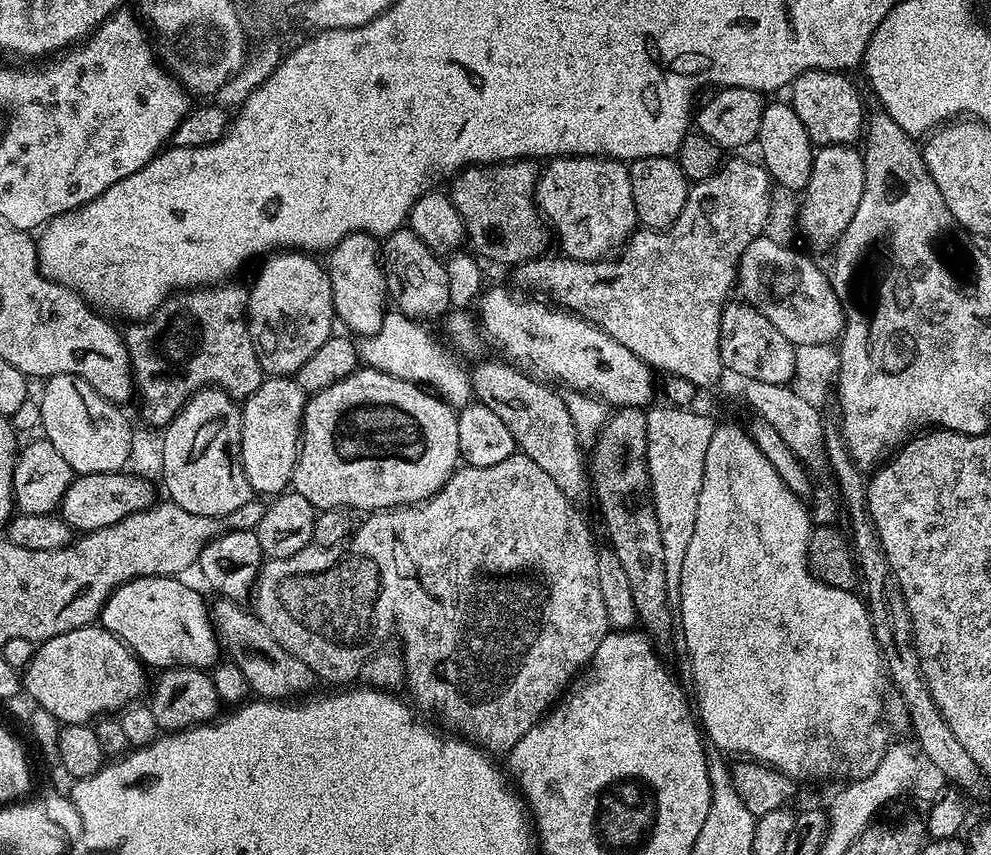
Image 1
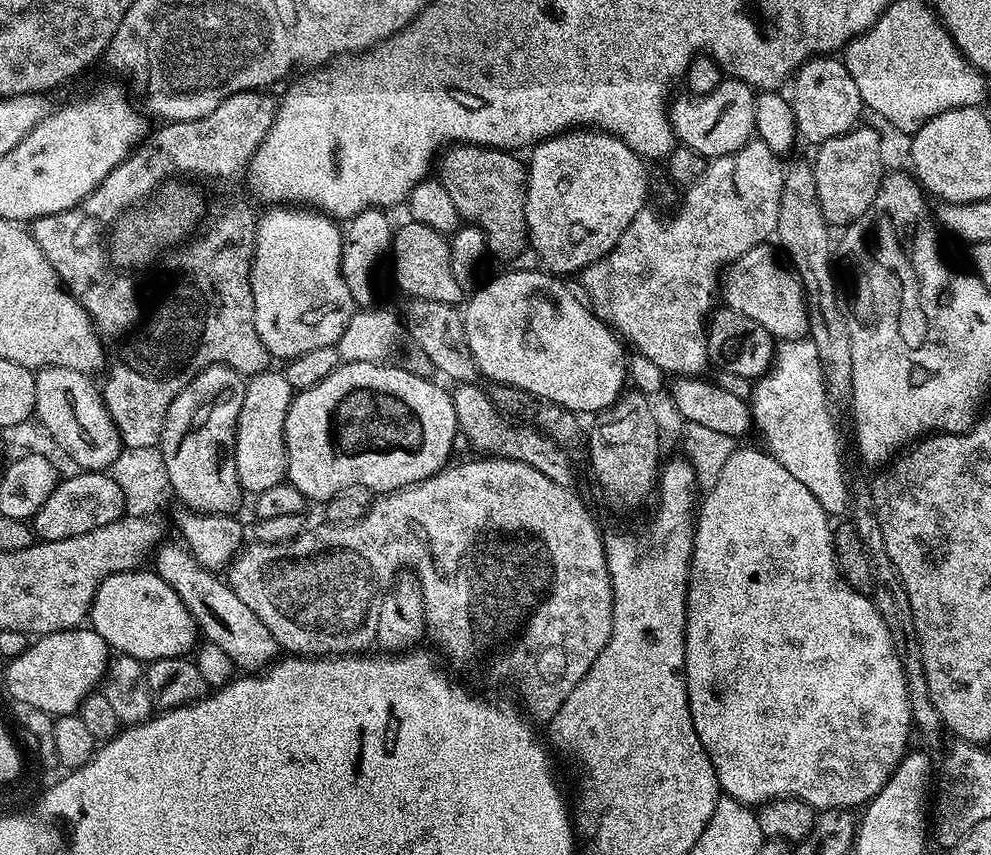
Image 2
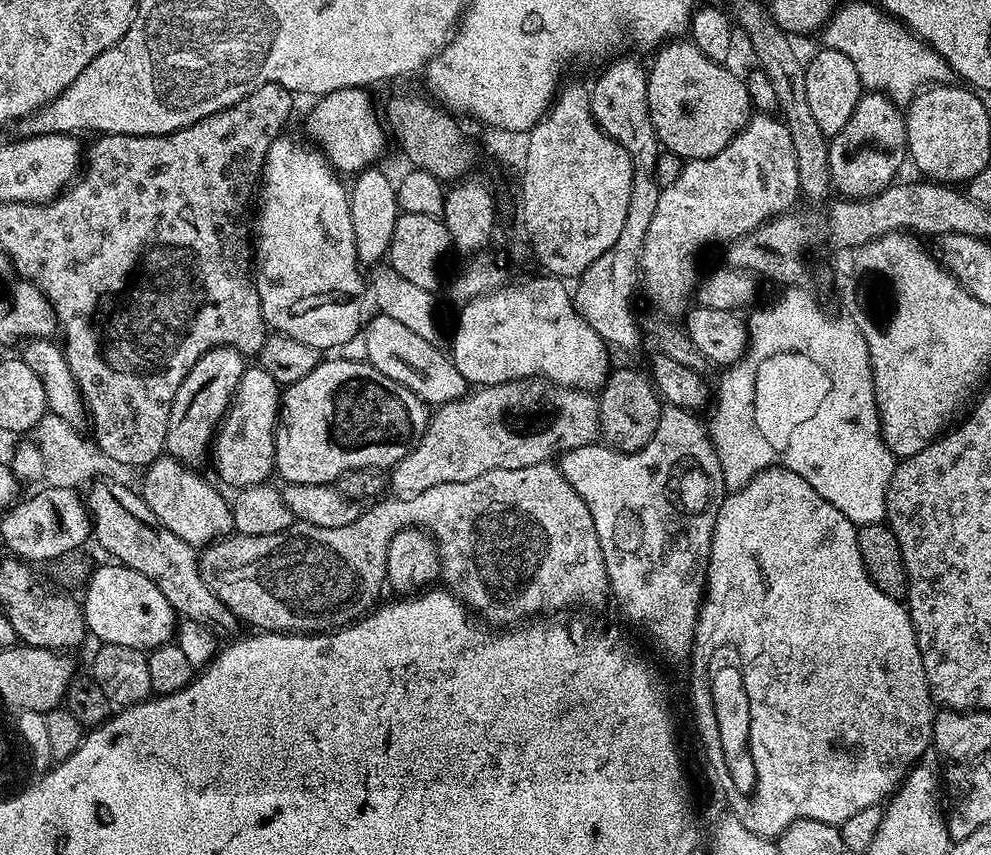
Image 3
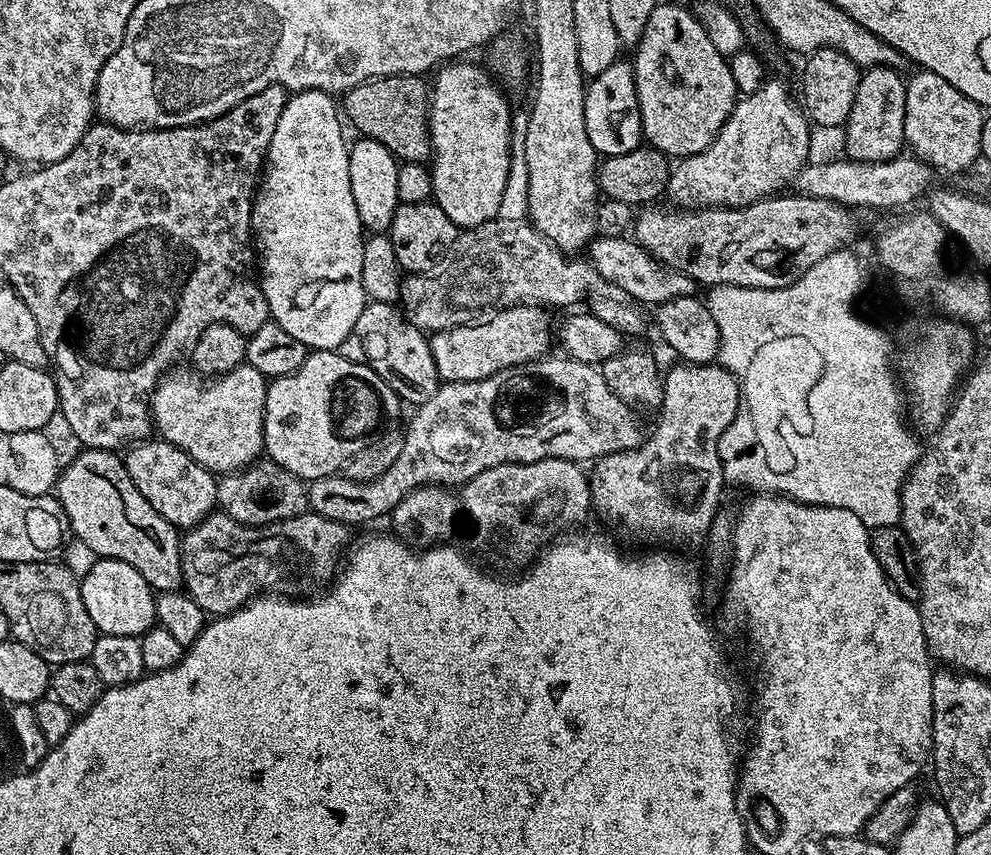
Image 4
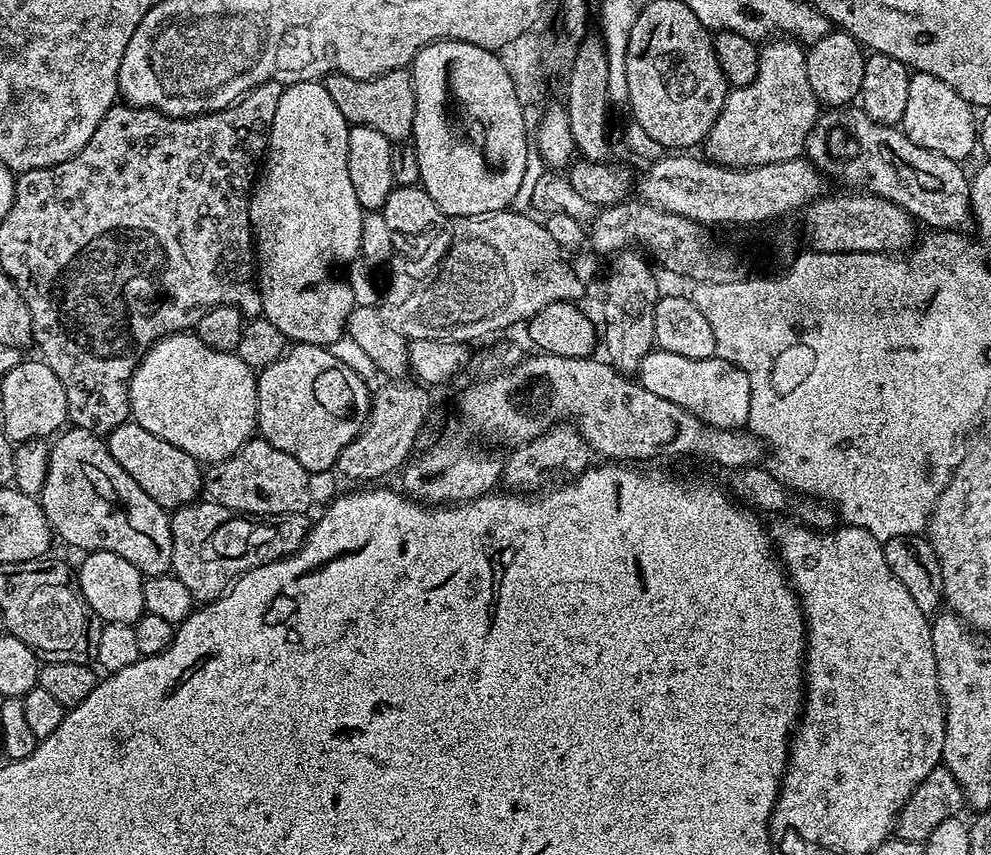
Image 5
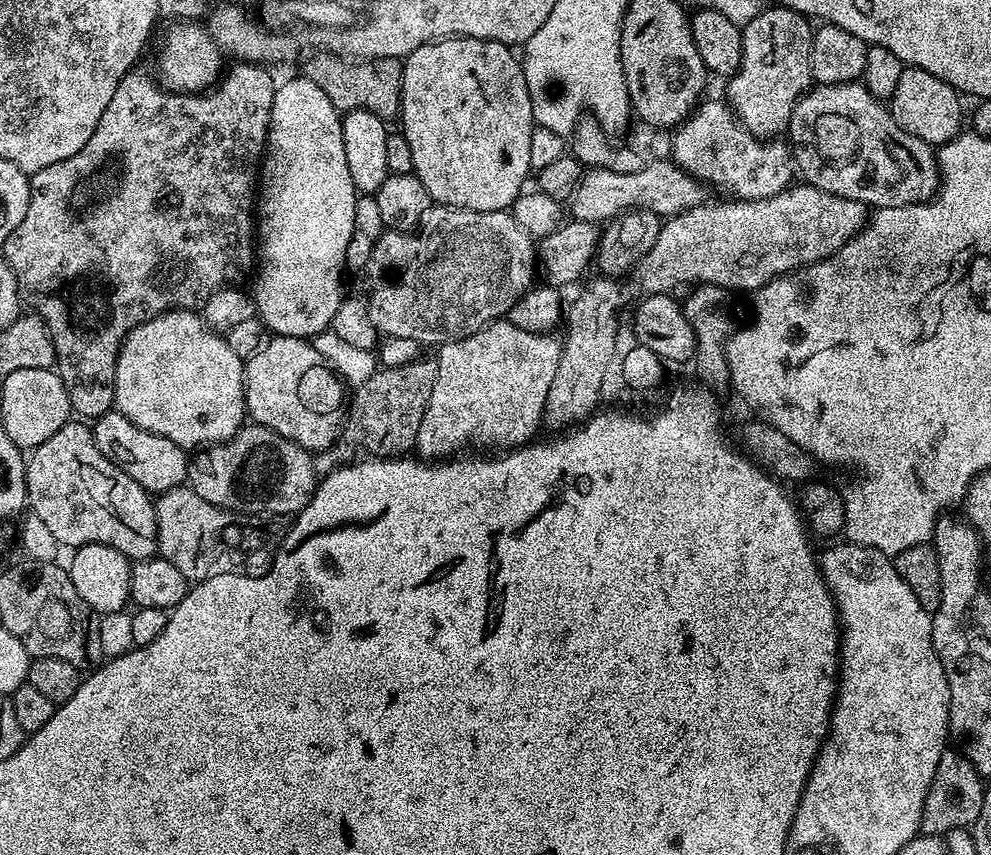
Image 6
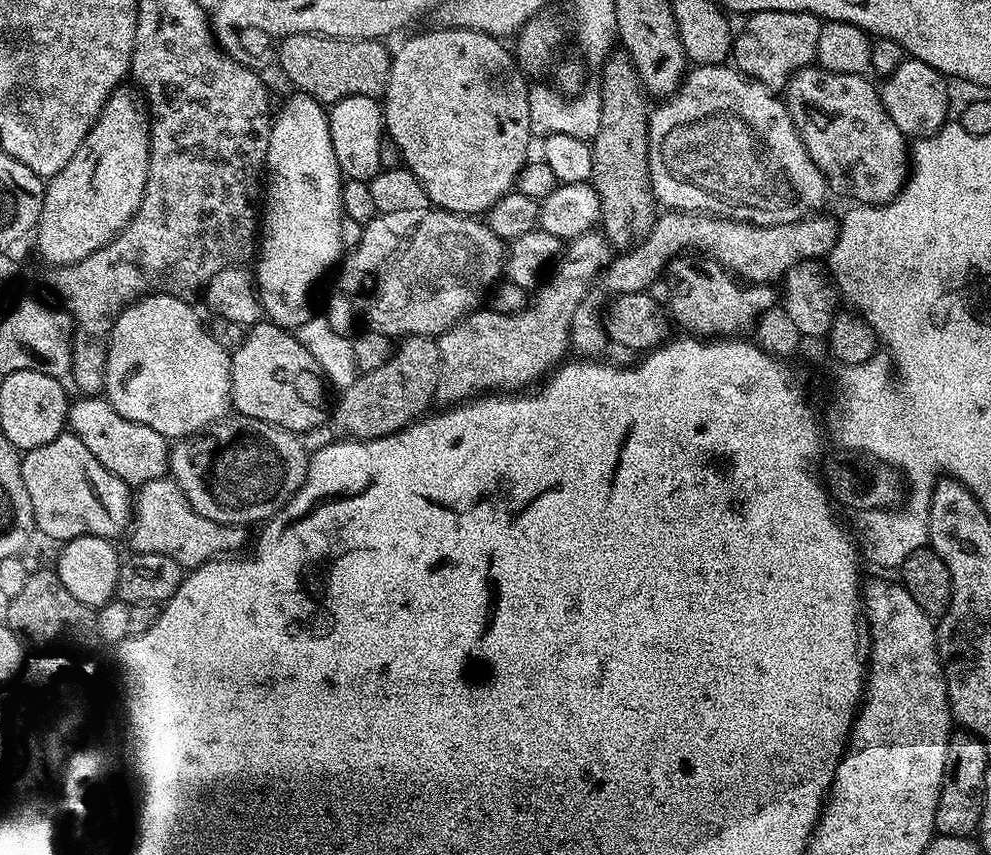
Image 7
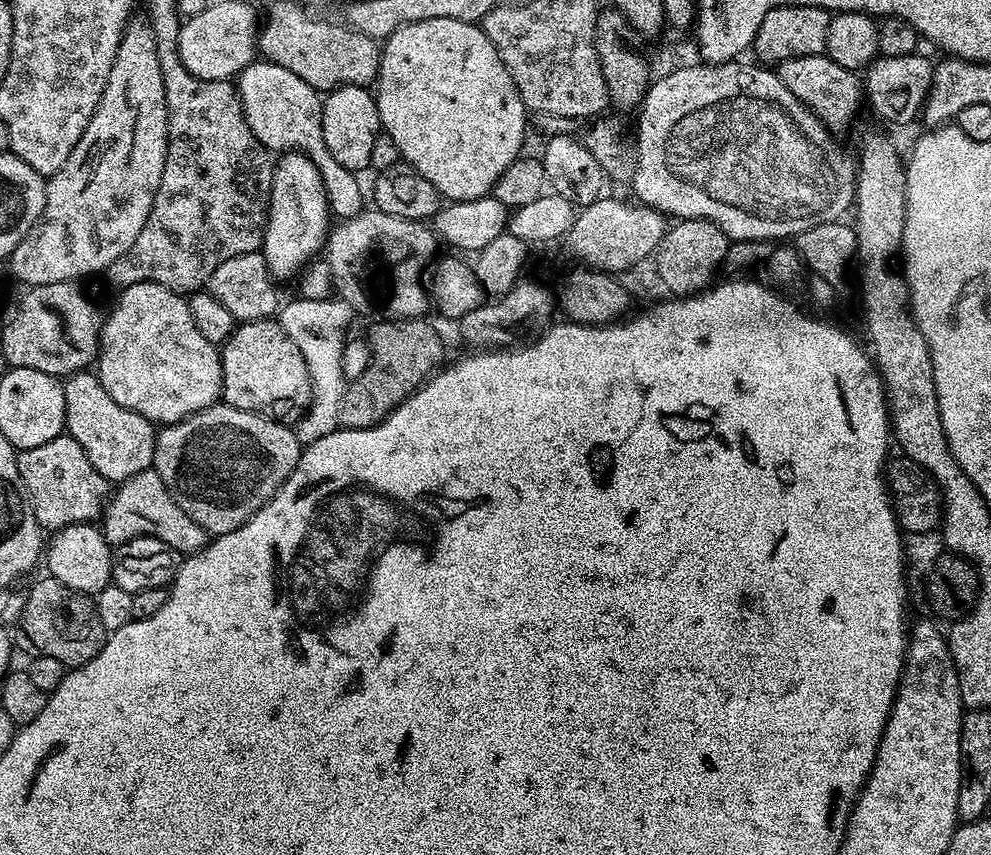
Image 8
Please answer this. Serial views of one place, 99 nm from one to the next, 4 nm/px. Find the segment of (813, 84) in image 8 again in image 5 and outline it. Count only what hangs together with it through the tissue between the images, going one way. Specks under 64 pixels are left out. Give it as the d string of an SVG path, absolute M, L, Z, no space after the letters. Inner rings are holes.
M859 106L821 111L804 140L804 152L825 177L837 176L842 183L853 184L853 189L867 189L886 198L902 206L921 225L929 224L929 229L964 230L967 224L969 227L972 188L969 173L964 173L965 165L910 142L899 127L874 122Z

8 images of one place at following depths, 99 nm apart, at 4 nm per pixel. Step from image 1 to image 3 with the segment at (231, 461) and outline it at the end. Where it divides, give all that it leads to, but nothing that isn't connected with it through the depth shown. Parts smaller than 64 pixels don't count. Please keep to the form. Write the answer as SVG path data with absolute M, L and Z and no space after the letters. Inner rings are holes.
M211 348L186 374L182 386L178 386L178 394L174 394L170 414L168 415L168 433L164 439L167 455L182 461L189 466L200 466L205 463L214 437L220 427L232 398L236 395L236 387L246 367L246 357L233 348Z

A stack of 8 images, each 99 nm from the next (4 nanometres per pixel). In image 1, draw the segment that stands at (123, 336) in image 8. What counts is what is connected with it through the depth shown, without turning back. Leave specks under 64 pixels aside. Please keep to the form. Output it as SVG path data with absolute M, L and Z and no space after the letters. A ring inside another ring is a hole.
M268 376L254 394L243 401L240 417L240 464L253 493L275 498L291 485L296 459L300 453L300 429L304 423L306 393L295 378Z

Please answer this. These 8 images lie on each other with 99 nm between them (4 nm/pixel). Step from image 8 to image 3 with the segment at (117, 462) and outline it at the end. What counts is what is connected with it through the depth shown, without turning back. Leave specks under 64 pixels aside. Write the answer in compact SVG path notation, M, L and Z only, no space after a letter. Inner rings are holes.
M165 454L143 469L144 481L139 481L138 491L146 506L154 510L154 518L158 518L170 534L178 534L182 542L200 550L233 531L232 506L227 499L224 501L223 494L219 492L221 489L215 483L212 485L206 477L196 472L199 471L195 467Z

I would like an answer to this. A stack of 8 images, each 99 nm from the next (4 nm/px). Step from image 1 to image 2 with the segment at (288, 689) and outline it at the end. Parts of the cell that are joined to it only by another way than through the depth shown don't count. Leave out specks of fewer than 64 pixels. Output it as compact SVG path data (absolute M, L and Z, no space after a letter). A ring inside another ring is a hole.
M161 543L157 547L154 571L162 578L162 582L168 584L170 590L174 590L174 594L178 594L178 598L182 598L182 606L190 610L199 635L207 643L219 646L237 669L244 668L240 670L248 674L267 669L281 655L282 649L274 634L266 630L262 618L258 618L258 614L254 614L254 610L250 610L250 606L246 606L238 594L234 594L227 579L202 567L183 543L168 543Z

